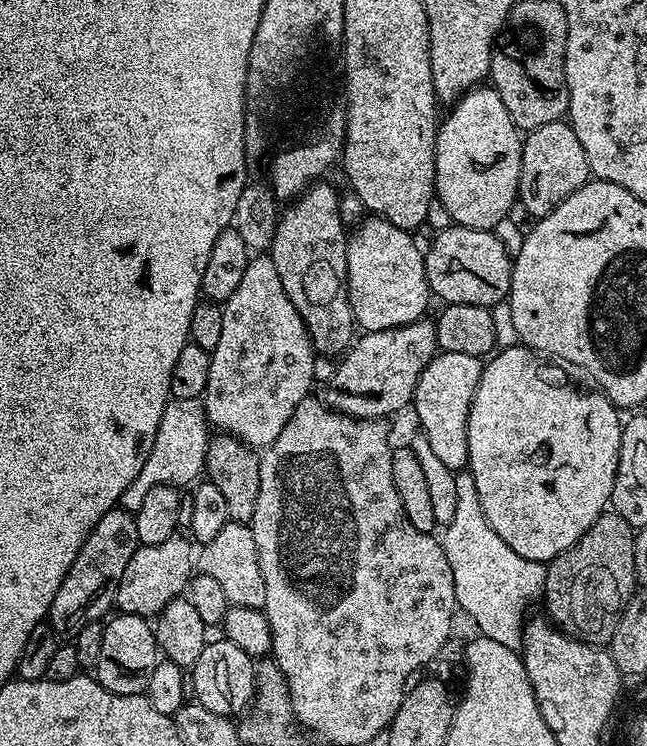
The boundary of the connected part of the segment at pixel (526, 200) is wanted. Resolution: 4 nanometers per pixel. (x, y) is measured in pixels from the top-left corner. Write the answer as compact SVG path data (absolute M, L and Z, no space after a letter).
M564 120L546 122L546 126L538 126L523 137L523 142L518 204L519 207L524 207L532 218L539 218L550 214L554 206L566 202L566 198L570 198L574 190L588 183L590 173L586 150L582 150L582 142L578 142L578 134L574 134L572 125Z

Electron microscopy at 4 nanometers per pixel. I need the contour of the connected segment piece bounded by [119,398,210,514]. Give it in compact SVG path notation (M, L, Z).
M169 399L159 423L158 434L154 438L154 446L148 452L147 460L138 476L120 495L119 507L134 514L142 506L147 492L154 486L170 484L182 488L185 487L184 484L195 483L205 471L209 439L210 425L203 399Z

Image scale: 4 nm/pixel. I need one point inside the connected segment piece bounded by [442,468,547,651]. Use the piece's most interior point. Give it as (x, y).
(494, 585)

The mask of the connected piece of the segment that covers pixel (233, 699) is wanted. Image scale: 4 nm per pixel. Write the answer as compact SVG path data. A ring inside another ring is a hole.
M223 638L209 639L202 654L191 666L190 692L196 695L193 696L195 703L207 710L231 718L239 717L253 703L256 694L256 665L253 657L248 656L246 650L238 650L234 642Z

